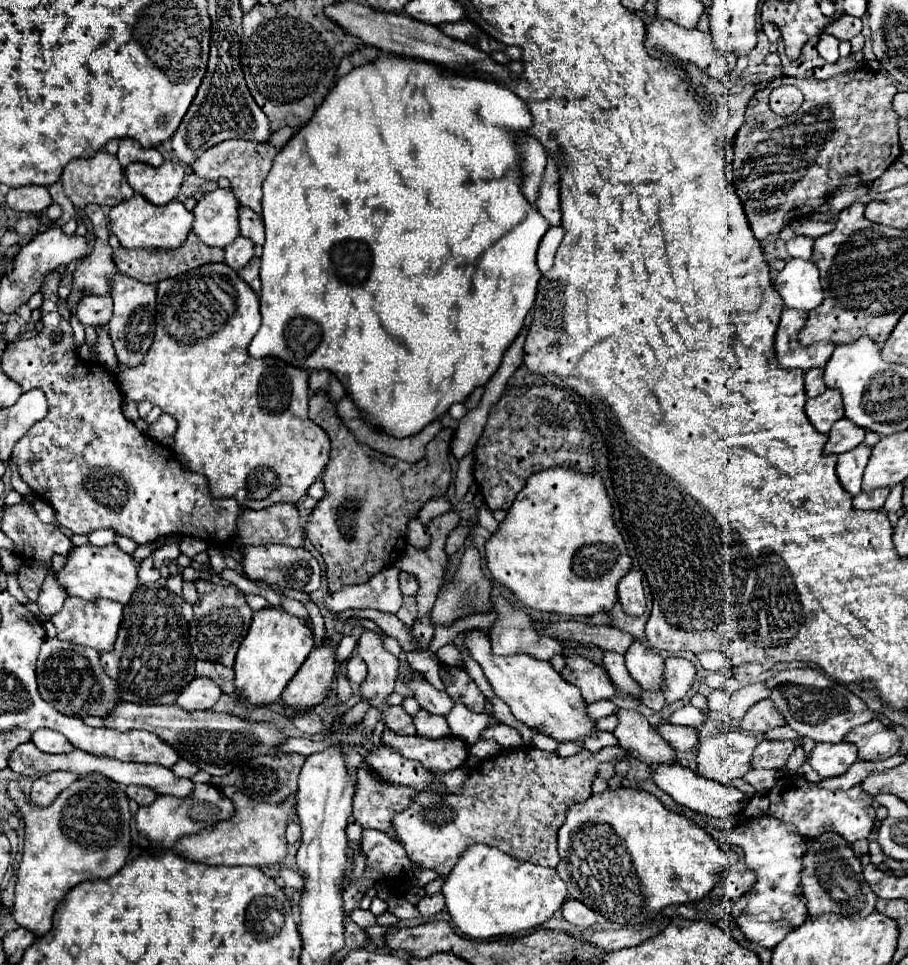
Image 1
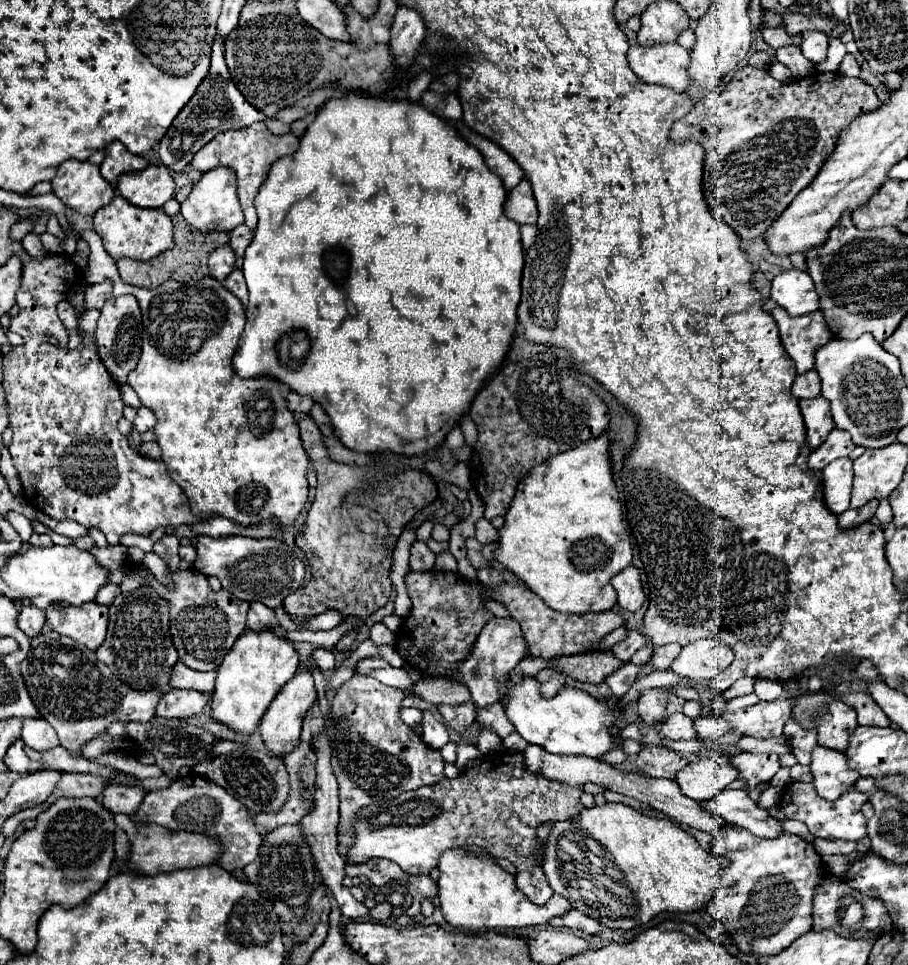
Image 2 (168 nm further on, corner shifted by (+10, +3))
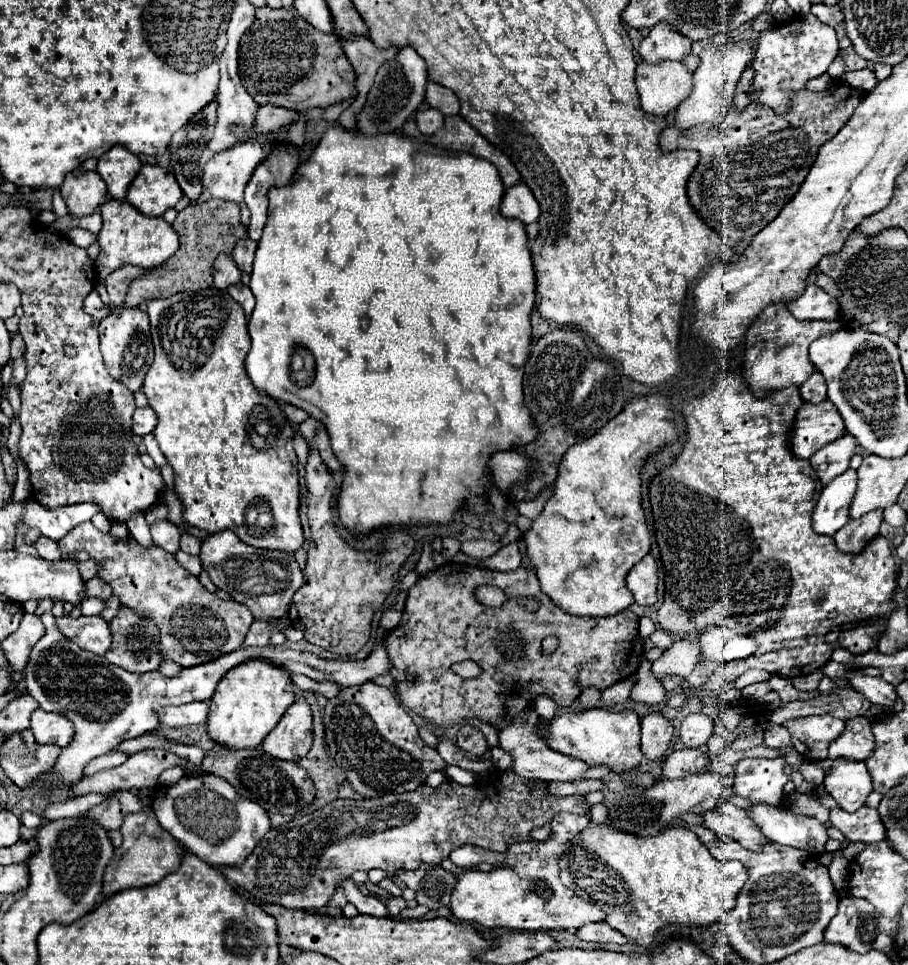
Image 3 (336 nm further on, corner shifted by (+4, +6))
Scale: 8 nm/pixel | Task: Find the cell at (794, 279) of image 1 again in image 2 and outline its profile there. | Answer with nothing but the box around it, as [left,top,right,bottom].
[772,270,818,316]

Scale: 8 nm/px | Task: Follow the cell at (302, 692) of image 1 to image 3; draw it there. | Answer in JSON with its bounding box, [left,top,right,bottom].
[262,699,312,761]

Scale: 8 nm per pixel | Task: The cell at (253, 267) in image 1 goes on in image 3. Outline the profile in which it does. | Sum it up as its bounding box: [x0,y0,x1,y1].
[228,283,254,319]

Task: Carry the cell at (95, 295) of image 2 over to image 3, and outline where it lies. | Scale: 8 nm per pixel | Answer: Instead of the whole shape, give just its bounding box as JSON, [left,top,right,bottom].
[106,265,144,307]

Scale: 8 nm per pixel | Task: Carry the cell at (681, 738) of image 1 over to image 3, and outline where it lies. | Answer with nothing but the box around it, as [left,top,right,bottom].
[680,715,714,747]

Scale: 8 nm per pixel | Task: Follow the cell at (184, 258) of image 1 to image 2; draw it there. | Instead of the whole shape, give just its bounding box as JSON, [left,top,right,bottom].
[118,214,228,288]

